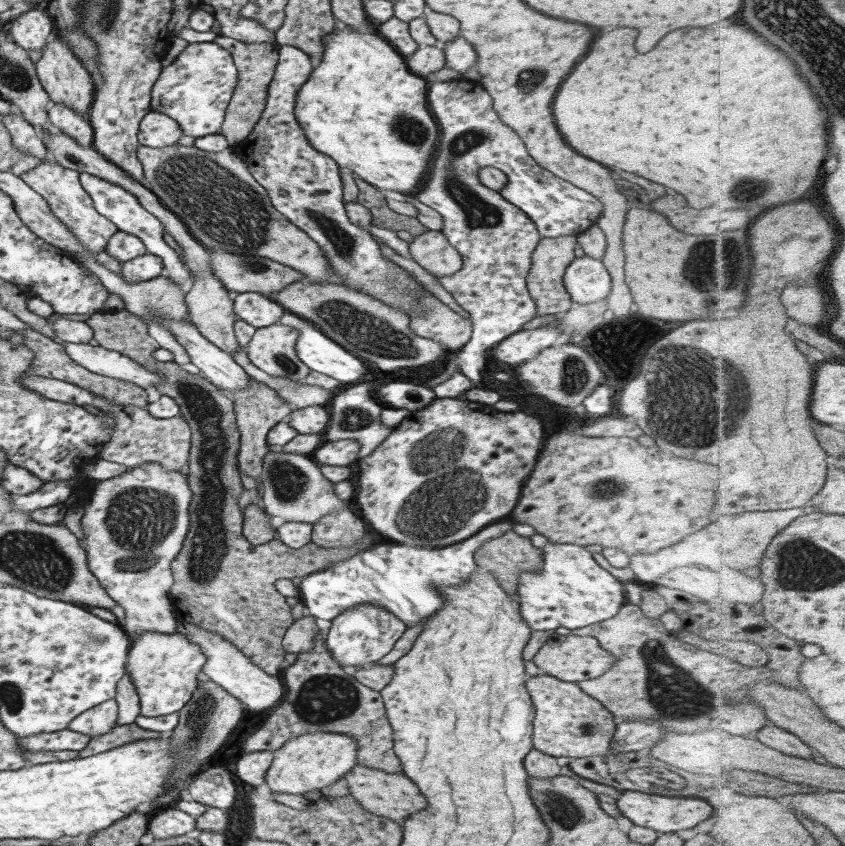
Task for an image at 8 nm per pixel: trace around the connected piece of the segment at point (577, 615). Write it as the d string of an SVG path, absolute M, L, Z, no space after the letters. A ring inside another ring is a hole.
M534 533L530 536L531 544L542 552L542 569L536 573L518 575L517 596L520 604L520 616L532 631L556 630L560 626L570 630L584 628L591 624L612 619L624 606L625 589L612 574L595 562L592 554L583 546L576 544L552 544L544 535Z

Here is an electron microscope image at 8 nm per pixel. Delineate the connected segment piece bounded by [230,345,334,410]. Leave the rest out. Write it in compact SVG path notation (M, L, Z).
M240 347L235 352L230 352L233 359L244 368L245 373L254 380L265 384L268 388L275 390L281 400L291 404L293 410L306 408L308 406L328 407L334 397L328 389L309 385L306 382L298 382L287 376L274 376L259 369L247 355L246 348Z

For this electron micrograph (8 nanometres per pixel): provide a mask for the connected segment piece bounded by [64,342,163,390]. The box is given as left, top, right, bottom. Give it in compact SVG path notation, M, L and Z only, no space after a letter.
M66 342L64 348L76 364L102 376L128 381L144 390L150 386L157 388L157 384L163 381L159 372L148 370L131 358L100 345Z

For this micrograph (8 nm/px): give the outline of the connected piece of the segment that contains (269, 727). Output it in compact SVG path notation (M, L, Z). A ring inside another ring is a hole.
M319 632L313 650L298 652L296 662L282 670L279 677L284 684L284 697L278 706L272 708L262 727L242 743L243 752L277 751L287 740L302 734L339 732L355 738L358 765L405 774L393 749L393 730L386 716L382 695L346 674L324 642Z

